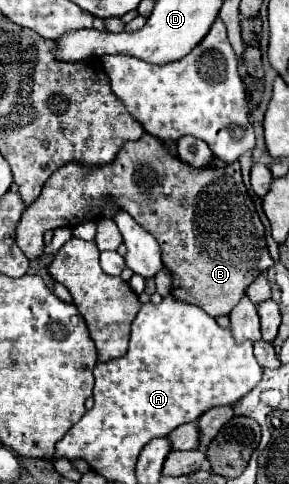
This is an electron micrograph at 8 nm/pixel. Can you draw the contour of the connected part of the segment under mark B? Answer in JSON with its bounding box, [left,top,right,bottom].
[17,134,273,318]

